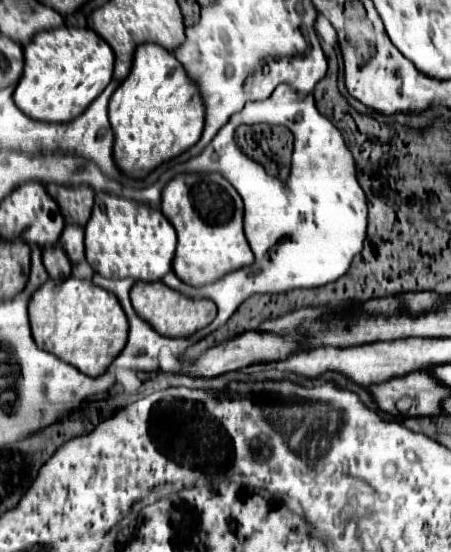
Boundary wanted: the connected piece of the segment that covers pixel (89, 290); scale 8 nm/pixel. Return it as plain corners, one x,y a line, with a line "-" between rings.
65,278
43,282
29,300
31,332
37,346
87,376
101,376
127,342
127,316
115,294
89,280

